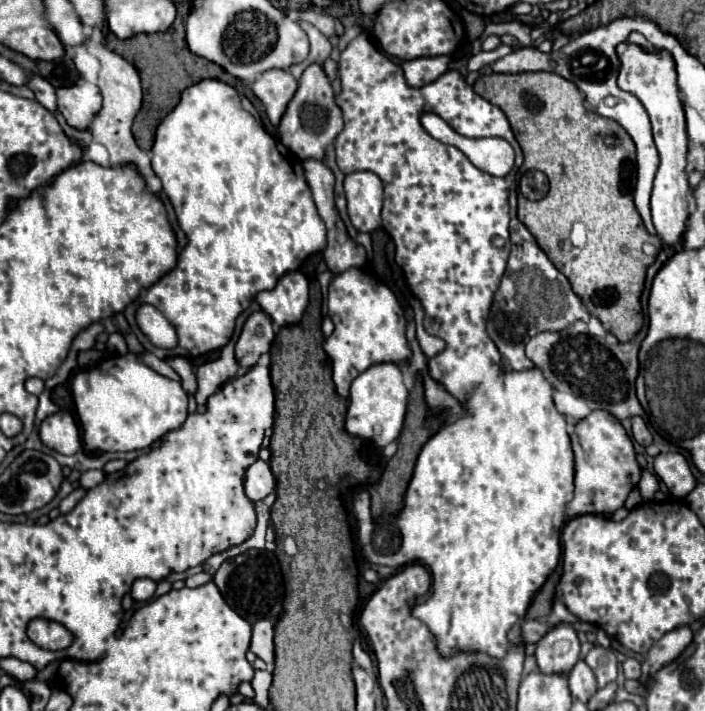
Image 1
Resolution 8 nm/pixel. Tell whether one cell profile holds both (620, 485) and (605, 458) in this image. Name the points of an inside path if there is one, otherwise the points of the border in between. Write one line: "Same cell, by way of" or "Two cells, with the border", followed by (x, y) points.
Same cell, by way of (621, 481)

